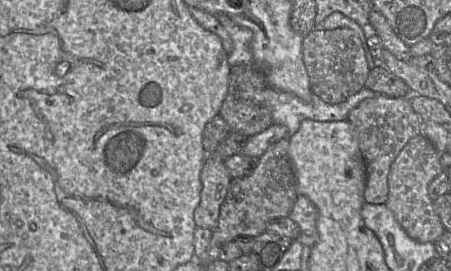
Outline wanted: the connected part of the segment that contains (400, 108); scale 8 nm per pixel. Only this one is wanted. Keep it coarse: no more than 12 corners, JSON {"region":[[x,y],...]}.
{"region":[[408,98],[359,102],[347,121],[364,200],[385,204],[391,164],[424,123]]}

